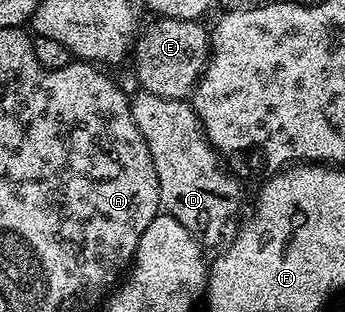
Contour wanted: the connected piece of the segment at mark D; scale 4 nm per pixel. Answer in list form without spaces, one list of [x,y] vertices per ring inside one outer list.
[[[143,90],[136,94],[129,100],[131,117],[135,117],[135,125],[139,125],[139,133],[151,149],[164,214],[175,217],[206,248],[215,246],[229,219],[241,211],[245,191],[240,181],[221,168],[222,156],[201,130],[201,122],[186,100],[155,97],[155,93]]]

